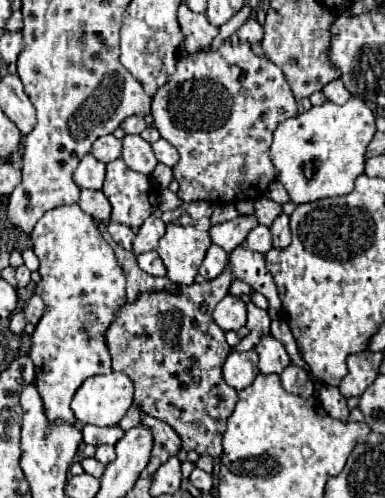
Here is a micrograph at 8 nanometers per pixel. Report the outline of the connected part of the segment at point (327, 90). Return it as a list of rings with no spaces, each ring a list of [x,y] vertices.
[[[335,79],[335,81],[331,81],[329,85],[325,85],[323,87],[323,93],[325,93],[325,97],[329,99],[329,101],[333,101],[333,103],[347,103],[349,101],[349,97],[351,97],[351,93],[345,89],[345,85],[343,85],[343,81],[341,79]]]

